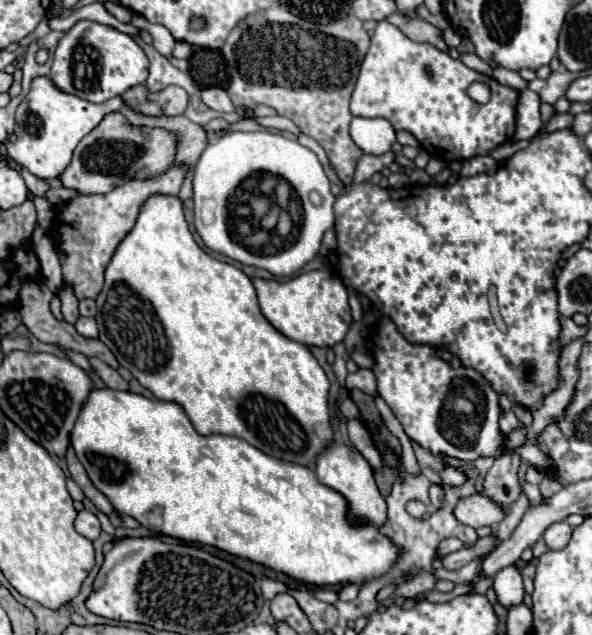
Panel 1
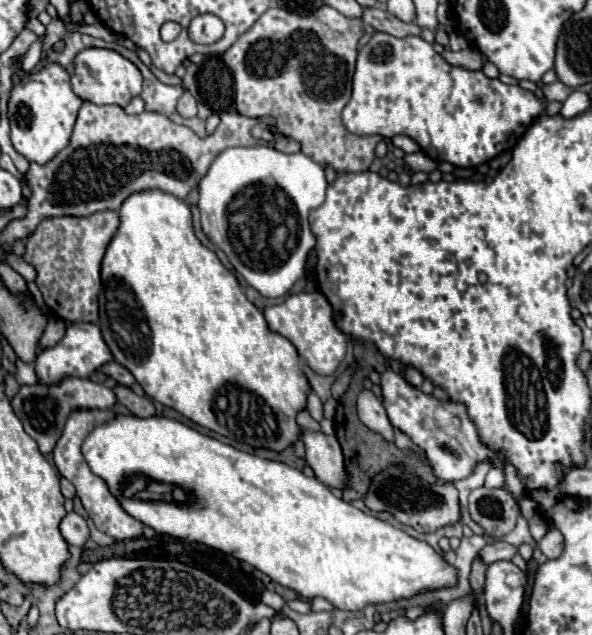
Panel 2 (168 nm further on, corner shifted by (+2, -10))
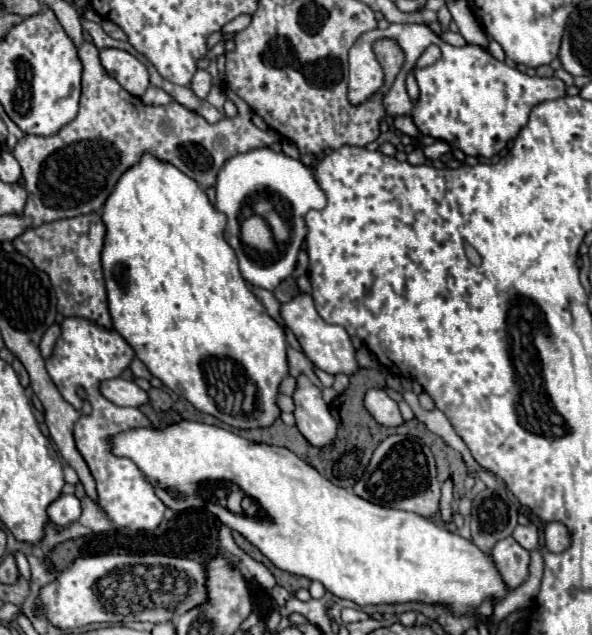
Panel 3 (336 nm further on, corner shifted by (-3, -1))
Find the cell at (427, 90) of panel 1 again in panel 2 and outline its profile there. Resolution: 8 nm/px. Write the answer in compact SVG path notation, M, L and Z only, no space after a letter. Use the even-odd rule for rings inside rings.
M375 32L369 44L359 50L357 70L353 76L353 96L343 108L343 124L351 134L357 136L379 134L383 138L393 138L397 134L405 134L413 138L437 164L443 160L456 167L473 168L493 160L505 150L511 150L523 132L533 124L533 120L543 112L543 108L543 102L537 100L533 92L523 90L517 84L503 84L501 80L487 78L483 72L449 66L433 50L433 46L419 36L395 38L387 36L385 32ZM379 46L389 46L391 52L385 56L385 60L369 60L369 48Z

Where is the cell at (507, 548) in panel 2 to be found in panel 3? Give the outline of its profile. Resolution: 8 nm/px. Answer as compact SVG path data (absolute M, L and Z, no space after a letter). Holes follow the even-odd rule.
M528 523L528 525L524 525L524 527L518 525L512 535L514 535L514 539L516 539L524 549L528 549L528 551L532 551L532 549L538 547L538 529L536 529L534 523Z

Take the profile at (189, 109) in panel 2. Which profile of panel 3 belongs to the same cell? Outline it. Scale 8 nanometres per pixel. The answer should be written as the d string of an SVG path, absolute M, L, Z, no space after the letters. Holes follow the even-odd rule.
M198 69L196 75L194 75L194 79L192 79L192 91L200 99L204 99L208 95L210 87L212 87L212 75L208 71L204 71L204 69Z

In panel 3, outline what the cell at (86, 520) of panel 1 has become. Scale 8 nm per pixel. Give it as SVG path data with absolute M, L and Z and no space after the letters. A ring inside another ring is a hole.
M60 493L56 501L52 501L48 505L48 519L60 527L64 525L70 525L74 521L78 521L80 517L80 501L76 499L76 495L66 495L66 493Z

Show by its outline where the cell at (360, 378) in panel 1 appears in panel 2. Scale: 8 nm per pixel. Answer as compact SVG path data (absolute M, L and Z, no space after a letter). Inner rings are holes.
M363 390L359 394L359 398L357 398L357 414L359 414L361 422L367 428L383 434L387 440L393 442L393 426L391 426L391 422L387 418L387 412L385 412L383 404L379 402L379 398L371 390Z

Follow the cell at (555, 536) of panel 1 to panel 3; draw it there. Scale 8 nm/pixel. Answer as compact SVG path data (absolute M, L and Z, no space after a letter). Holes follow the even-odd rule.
M548 523L544 529L544 537L546 537L546 547L552 553L562 553L572 543L570 531L562 523Z

